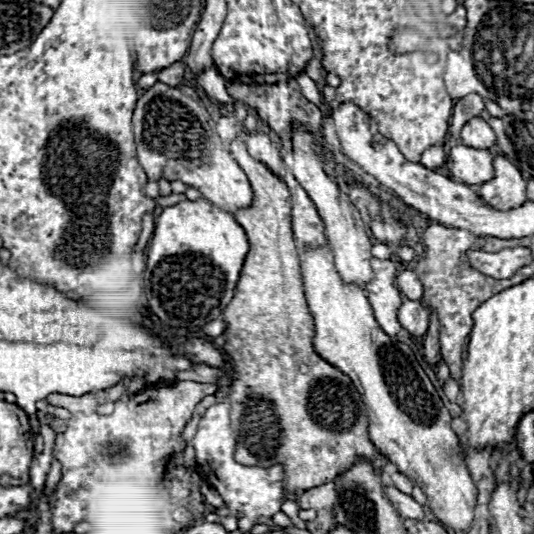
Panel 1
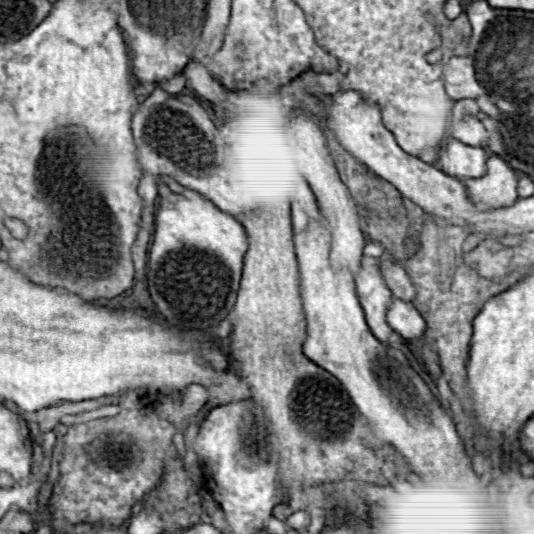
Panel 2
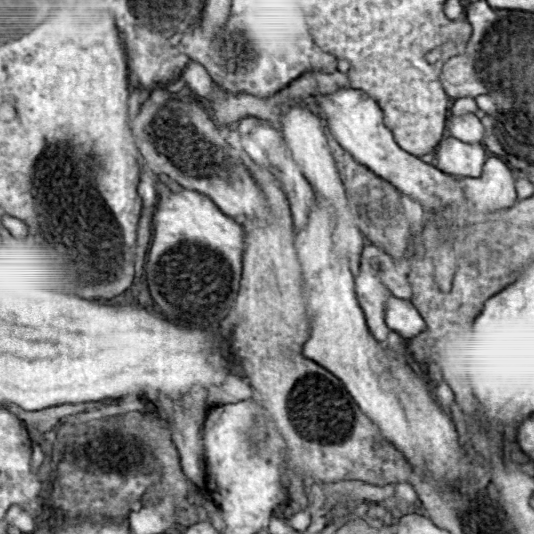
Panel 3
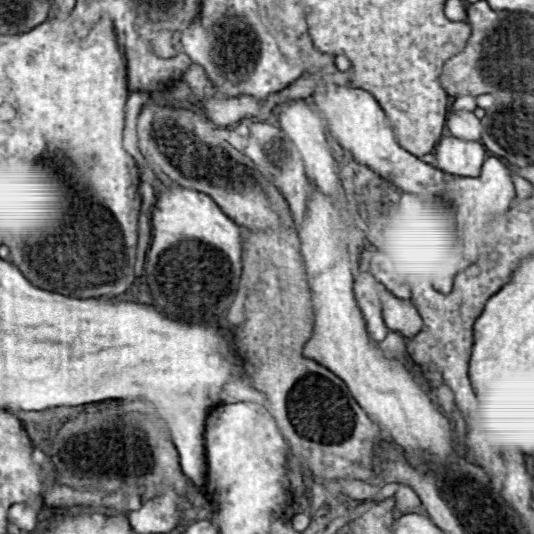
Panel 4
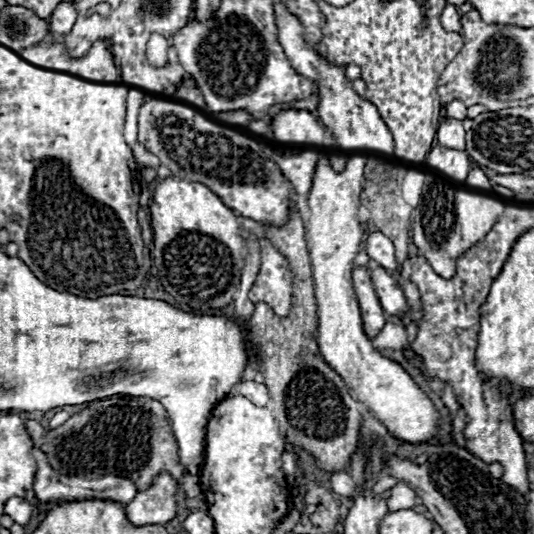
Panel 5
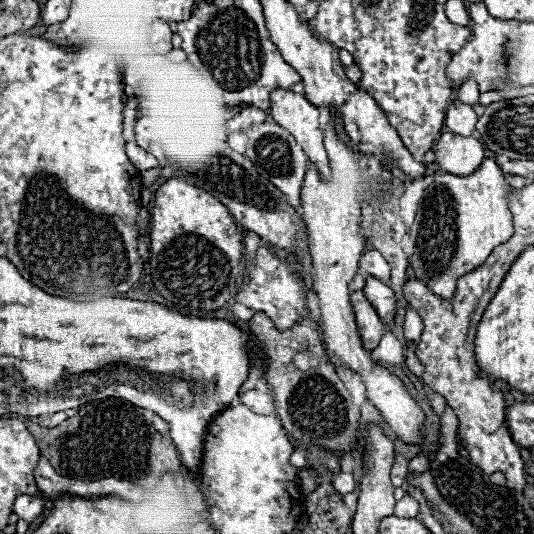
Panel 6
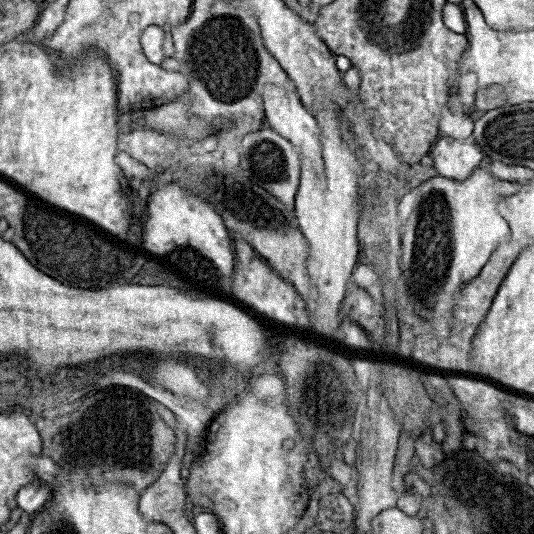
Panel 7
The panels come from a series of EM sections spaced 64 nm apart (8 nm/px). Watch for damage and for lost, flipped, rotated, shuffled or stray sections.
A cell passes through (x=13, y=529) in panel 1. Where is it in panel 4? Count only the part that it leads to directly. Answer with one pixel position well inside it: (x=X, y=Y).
(x=20, y=514)

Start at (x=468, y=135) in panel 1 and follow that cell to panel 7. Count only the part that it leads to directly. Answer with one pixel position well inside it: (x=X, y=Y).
(x=457, y=120)

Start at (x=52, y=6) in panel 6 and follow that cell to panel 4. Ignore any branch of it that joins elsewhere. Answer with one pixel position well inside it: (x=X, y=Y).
(x=65, y=1)

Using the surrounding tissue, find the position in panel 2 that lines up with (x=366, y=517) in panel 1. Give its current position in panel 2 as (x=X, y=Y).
(x=359, y=520)

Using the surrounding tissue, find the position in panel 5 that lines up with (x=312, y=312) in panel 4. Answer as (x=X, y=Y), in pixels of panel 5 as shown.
(x=312, y=302)

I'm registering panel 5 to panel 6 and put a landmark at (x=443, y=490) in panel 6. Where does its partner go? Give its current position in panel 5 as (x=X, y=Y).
(x=439, y=482)

